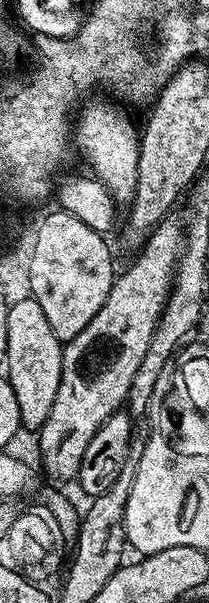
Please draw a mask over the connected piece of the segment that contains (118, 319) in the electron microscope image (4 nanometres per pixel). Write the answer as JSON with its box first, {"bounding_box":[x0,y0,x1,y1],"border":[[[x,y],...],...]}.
{"bounding_box":[38,218,183,480],"border":[[[164,218],[156,228],[152,228],[147,239],[142,241],[139,257],[120,271],[109,290],[109,298],[97,314],[93,314],[93,322],[77,334],[77,338],[63,344],[63,369],[61,370],[61,386],[57,390],[57,398],[53,402],[53,410],[49,410],[49,418],[38,429],[39,452],[43,455],[43,464],[51,476],[60,476],[67,480],[78,477],[81,458],[85,454],[85,446],[93,442],[93,434],[115,412],[124,407],[129,390],[133,386],[133,378],[145,358],[145,350],[149,348],[149,338],[163,313],[163,305],[167,303],[167,295],[171,292],[171,281],[175,265],[179,262],[179,254],[183,250],[183,225],[178,219]]]}

